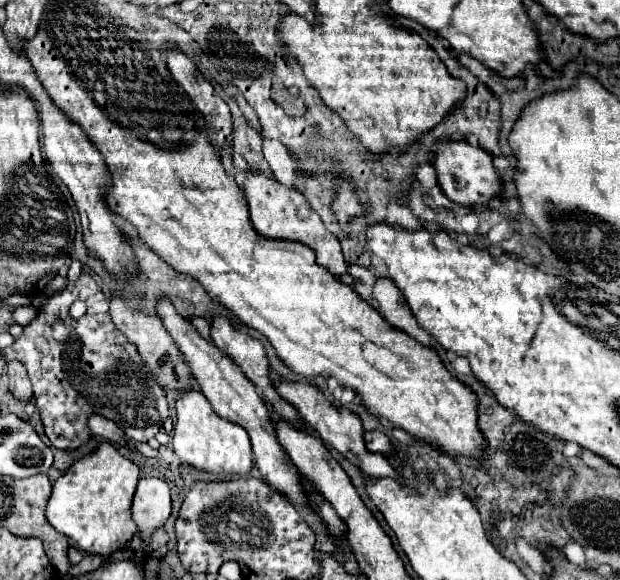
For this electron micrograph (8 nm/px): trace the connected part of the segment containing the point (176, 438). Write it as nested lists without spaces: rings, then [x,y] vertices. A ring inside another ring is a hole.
[[[186,390],[178,396],[172,442],[180,460],[198,470],[212,472],[218,478],[236,478],[244,474],[248,476],[254,464],[248,432],[240,424],[232,424],[230,420],[220,418],[198,390]]]

